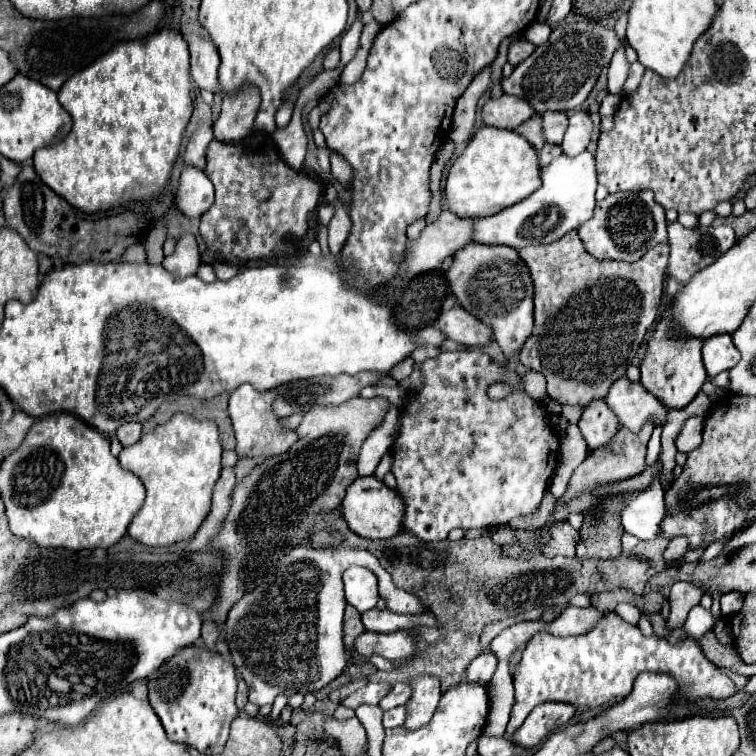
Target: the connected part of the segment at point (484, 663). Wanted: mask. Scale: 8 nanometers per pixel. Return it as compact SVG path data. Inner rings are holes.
M485 650L483 654L479 654L465 670L465 678L467 682L477 682L477 684L487 684L493 676L497 668L497 656L493 656L493 652Z

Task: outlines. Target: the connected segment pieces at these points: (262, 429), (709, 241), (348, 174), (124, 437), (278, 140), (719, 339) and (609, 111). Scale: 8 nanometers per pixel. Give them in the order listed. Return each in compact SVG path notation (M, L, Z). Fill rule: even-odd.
M241 384L239 388L235 388L229 394L229 416L231 416L235 438L237 438L239 458L253 456L253 458L257 458L257 462L263 462L269 456L289 450L289 446L295 442L295 432L281 430L279 418L273 416L271 392L257 392L251 384ZM257 396L259 396L259 400L257 400Z
M669 222L667 224L667 232L669 232L669 266L667 266L667 276L677 280L679 284L687 282L687 278L691 278L691 274L703 270L705 266L713 264L719 256L723 256L733 244L735 244L735 232L731 226L715 226L715 228L683 228L679 222Z
M331 152L331 174L335 176L335 180L337 180L343 188L351 190L351 184L353 184L353 180L355 180L355 172L353 172L351 164L345 162L345 158L339 156L339 154L335 154L335 152Z
M125 422L117 428L117 438L123 446L135 444L141 438L141 424L139 422Z
M295 110L287 128L283 128L283 130L277 128L277 132L273 134L273 140L279 148L279 154L281 154L283 162L299 172L301 166L303 166L303 160L305 160L307 138L305 138L305 132L303 132L301 114L297 110Z
M719 334L703 342L703 362L707 374L713 378L723 370L731 370L739 362L739 352L729 334Z
M607 94L605 96L605 100L601 102L601 116L613 116L615 114L615 110L617 110L617 106L619 106L619 102L621 102L621 96L613 96L613 94Z

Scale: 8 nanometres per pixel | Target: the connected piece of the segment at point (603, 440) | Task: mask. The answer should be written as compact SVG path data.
M603 400L591 402L591 406L585 406L585 412L579 420L579 430L589 446L589 450L597 450L613 440L617 434L617 422L611 410Z

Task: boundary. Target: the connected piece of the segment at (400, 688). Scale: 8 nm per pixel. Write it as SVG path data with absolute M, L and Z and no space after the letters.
M397 682L397 684L393 686L391 694L387 694L387 696L379 702L379 708L381 708L381 710L389 710L389 708L395 708L395 706L405 704L407 698L409 698L409 692L411 692L411 690L407 690L407 684Z

